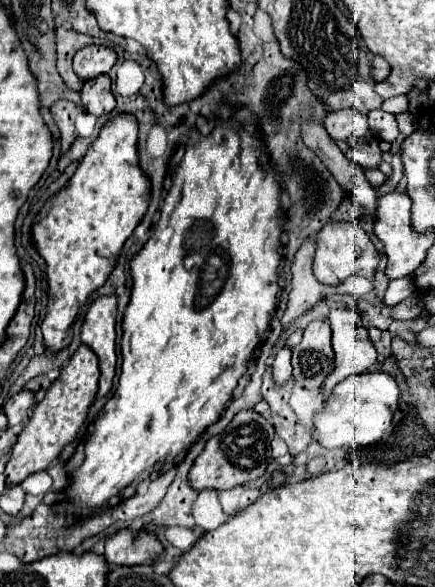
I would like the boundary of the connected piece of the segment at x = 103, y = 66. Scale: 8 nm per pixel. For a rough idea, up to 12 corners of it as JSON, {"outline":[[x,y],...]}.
{"outline":[[85,45],[73,59],[81,79],[109,73],[117,53],[105,45]]}

